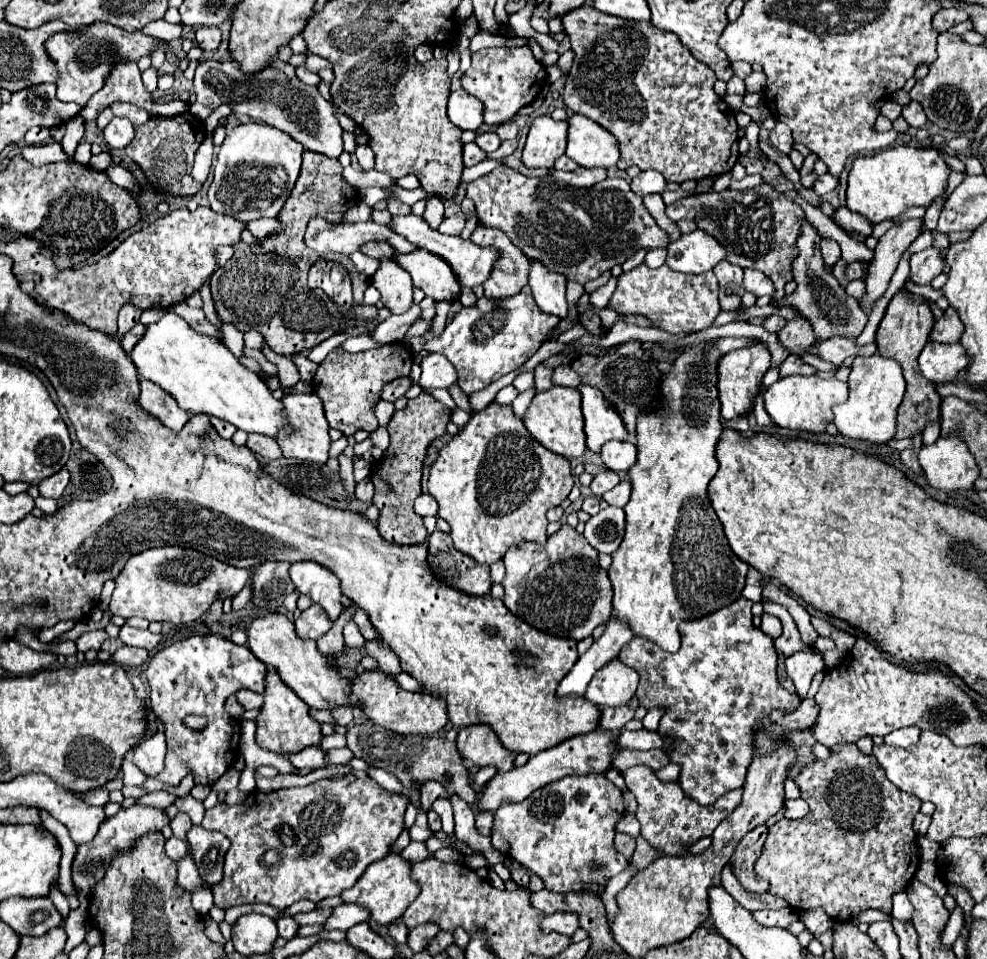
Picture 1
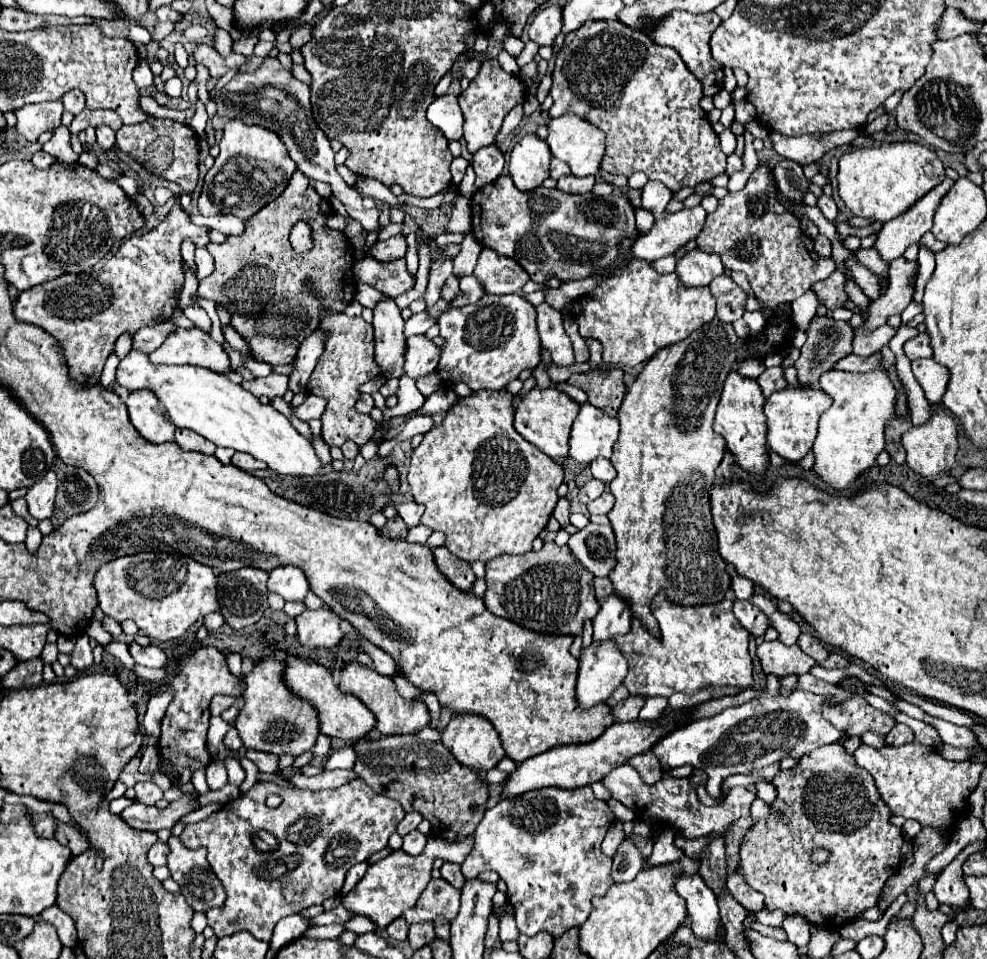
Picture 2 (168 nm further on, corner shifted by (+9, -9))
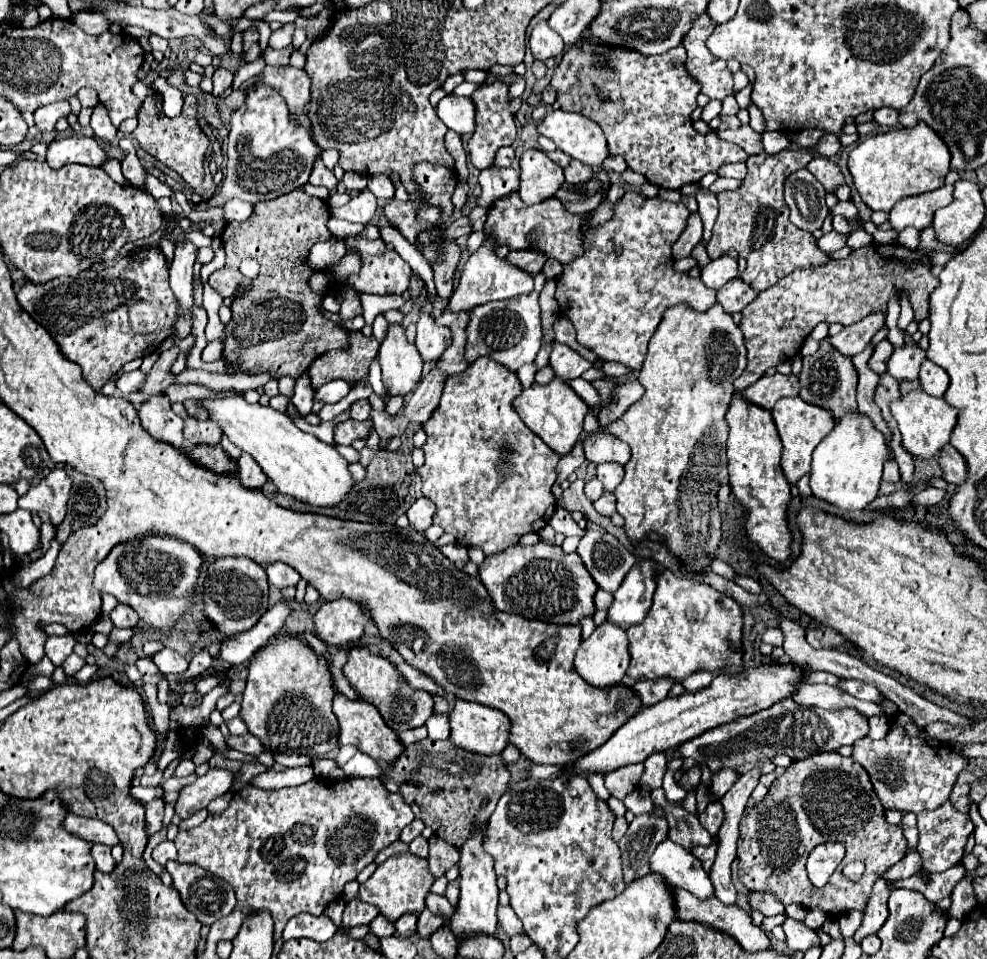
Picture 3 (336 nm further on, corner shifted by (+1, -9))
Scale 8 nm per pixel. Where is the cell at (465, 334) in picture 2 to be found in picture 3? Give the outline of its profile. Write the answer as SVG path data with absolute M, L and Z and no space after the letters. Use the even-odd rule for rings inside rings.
M534 290L530 294L522 294L510 300L488 302L488 304L476 306L470 312L470 322L468 322L466 332L468 332L468 344L466 344L468 362L474 362L478 356L490 356L492 360L516 372L520 366L534 362L542 344L538 292Z

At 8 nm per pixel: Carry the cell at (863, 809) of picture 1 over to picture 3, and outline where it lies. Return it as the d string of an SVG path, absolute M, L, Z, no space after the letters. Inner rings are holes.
M826 752L826 754L814 754L804 760L796 760L792 766L786 768L782 776L778 776L772 786L768 788L768 794L764 798L764 804L756 810L756 806L746 808L746 814L742 816L742 838L738 838L738 876L740 882L752 890L752 892L770 892L778 896L784 906L796 902L804 908L820 908L830 916L840 916L850 910L864 910L868 896L872 892L872 884L890 868L894 866L908 850L906 840L902 836L900 826L892 826L884 818L884 808L870 784L870 778L866 770L856 764L852 758L844 758L838 752ZM836 840L846 846L846 856L840 864L840 868L830 876L828 884L824 888L812 886L806 876L806 858L808 854L822 842ZM862 860L866 864L866 872L858 882L850 882L842 876L842 868L848 862Z

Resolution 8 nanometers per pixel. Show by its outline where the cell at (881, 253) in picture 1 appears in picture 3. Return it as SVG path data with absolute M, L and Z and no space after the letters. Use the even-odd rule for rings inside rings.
M940 186L938 190L920 194L918 198L902 198L902 202L898 202L898 206L888 212L890 224L896 232L904 230L906 226L914 226L918 230L930 226L934 212L952 202L952 190L952 186Z

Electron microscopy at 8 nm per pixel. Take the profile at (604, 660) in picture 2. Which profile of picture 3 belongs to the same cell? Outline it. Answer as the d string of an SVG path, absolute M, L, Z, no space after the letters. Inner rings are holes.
M604 620L604 624L600 624L590 638L586 638L578 652L576 652L576 672L590 684L596 688L608 688L608 686L616 686L630 664L630 654L628 654L628 640L626 640L626 632L620 626L614 626L610 620Z

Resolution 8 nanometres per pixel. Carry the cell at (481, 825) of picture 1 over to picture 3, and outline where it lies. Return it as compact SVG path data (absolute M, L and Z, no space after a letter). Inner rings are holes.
M410 852L390 856L384 864L380 864L374 874L360 886L358 898L362 902L368 902L380 910L382 916L386 916L390 922L396 922L400 916L408 912L422 912L424 910L424 898L430 892L430 886L434 882L434 876L428 870L428 862L424 858L418 858Z

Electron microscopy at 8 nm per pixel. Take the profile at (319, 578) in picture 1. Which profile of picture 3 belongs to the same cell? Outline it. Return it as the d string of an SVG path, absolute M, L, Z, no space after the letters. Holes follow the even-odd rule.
M272 562L270 566L266 566L266 574L268 574L268 582L274 584L276 588L286 588L286 586L296 586L300 580L300 574L282 562Z

